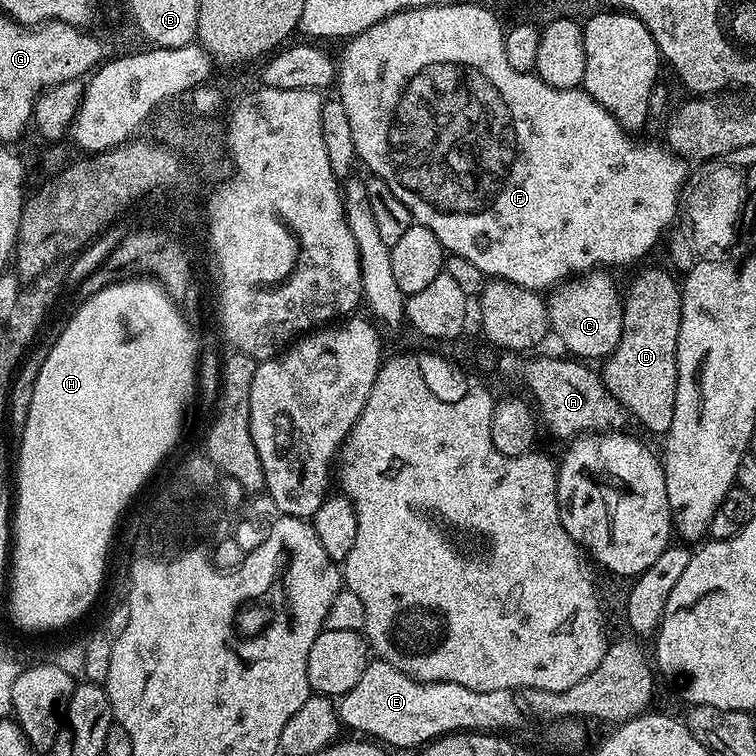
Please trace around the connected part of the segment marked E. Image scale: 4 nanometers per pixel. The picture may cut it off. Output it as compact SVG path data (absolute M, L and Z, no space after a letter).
M373 659L366 666L362 678L358 678L358 686L350 690L338 700L339 723L346 729L353 728L353 733L363 734L376 742L385 745L393 744L396 748L419 749L429 742L447 736L449 732L475 732L477 730L504 730L512 728L522 717L522 709L517 693L511 688L506 690L470 690L466 686L458 686L450 682L423 684L421 680L402 674L394 666L384 660Z

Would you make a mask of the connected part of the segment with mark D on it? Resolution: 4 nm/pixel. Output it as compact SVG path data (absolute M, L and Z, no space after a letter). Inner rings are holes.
M648 268L637 274L636 281L628 288L628 296L626 292L623 297L622 338L602 364L602 379L606 390L610 390L610 394L631 419L633 416L642 427L649 428L652 432L660 432L659 434L666 434L670 430L670 422L674 422L674 394L678 386L676 359L681 285L675 280L676 276L671 271L668 272L663 272L660 268Z

